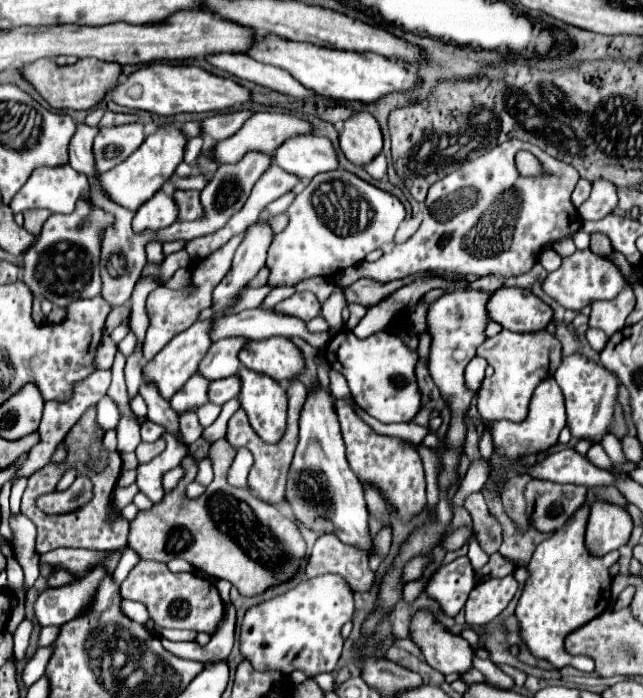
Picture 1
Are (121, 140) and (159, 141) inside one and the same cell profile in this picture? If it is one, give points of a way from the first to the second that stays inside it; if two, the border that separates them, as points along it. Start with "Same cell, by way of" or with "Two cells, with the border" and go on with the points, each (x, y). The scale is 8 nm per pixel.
Two cells, with the border (97, 173), (107, 172), (124, 162), (128, 156), (131, 156), (138, 150), (147, 134)

